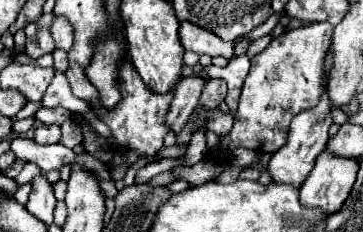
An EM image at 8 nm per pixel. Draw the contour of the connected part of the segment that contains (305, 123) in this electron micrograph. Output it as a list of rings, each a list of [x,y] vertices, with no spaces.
[[[328,49],[326,51],[326,57],[324,57],[324,75],[322,75],[322,85],[324,85],[324,97],[320,97],[318,105],[312,107],[312,109],[306,109],[302,113],[298,113],[292,123],[290,123],[290,131],[288,131],[288,141],[282,149],[278,149],[272,159],[270,159],[270,165],[268,165],[268,171],[272,175],[272,179],[276,183],[292,183],[296,187],[300,187],[304,183],[304,179],[308,177],[308,173],[312,171],[314,167],[314,161],[318,157],[320,151],[326,149],[326,143],[328,143],[328,129],[330,125],[334,123],[332,119],[332,113],[330,113],[330,107],[332,107],[332,101],[328,97],[328,81],[330,81],[330,69],[334,67],[334,57],[332,57],[332,51]]]

